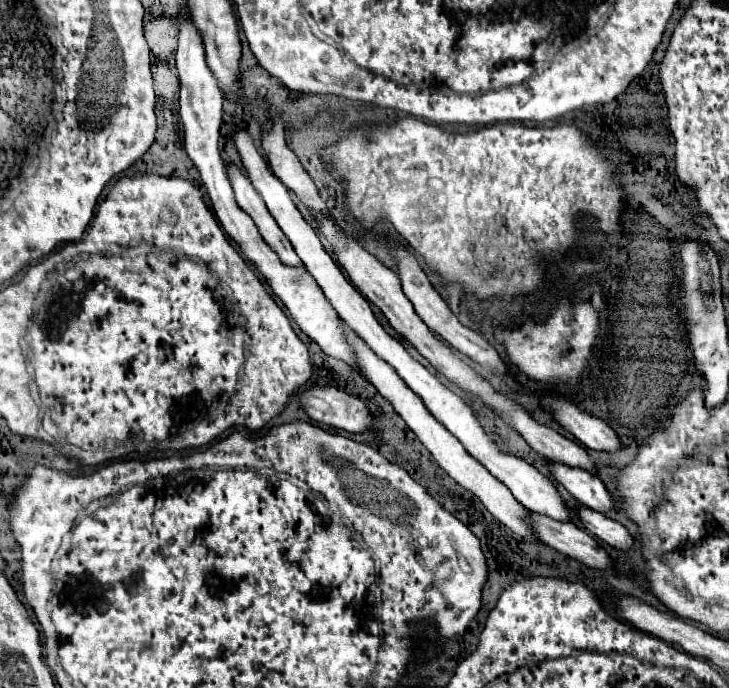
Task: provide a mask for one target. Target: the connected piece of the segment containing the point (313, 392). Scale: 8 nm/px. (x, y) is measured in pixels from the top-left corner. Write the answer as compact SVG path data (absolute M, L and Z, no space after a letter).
M312 387L300 395L306 413L314 421L344 429L348 433L364 433L374 425L368 407L336 387Z

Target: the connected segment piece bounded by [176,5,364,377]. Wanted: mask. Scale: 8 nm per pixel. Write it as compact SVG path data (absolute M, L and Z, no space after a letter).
M188 5L180 7L180 11L178 11L176 69L178 69L178 75L180 75L180 117L182 117L182 123L184 123L184 133L186 133L186 139L184 139L186 153L188 153L188 157L194 161L194 165L200 171L202 183L204 183L208 195L210 195L212 209L214 209L222 229L228 233L228 237L232 241L236 241L236 245L242 249L242 255L262 273L266 283L272 287L274 295L284 303L290 317L300 327L300 331L304 335L308 335L314 343L318 343L318 347L328 357L344 361L360 377L364 377L364 371L358 367L356 353L354 353L354 349L348 345L348 341L344 337L342 321L340 321L338 313L332 309L332 305L328 305L328 299L324 297L324 293L320 293L320 287L316 285L316 281L312 281L310 273L304 267L288 267L288 265L284 265L276 257L276 253L262 241L254 221L234 201L232 185L230 185L230 181L228 181L228 177L224 173L224 161L222 161L220 149L218 149L220 123L222 123L222 93L220 93L220 87L218 87L218 81L216 81L214 73L206 65L202 37L198 33L198 29L194 27L192 19L190 19Z

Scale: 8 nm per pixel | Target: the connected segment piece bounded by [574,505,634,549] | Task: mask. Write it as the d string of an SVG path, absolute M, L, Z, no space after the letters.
M578 505L574 511L576 511L582 527L586 531L590 531L592 535L596 535L598 539L602 539L608 545L618 547L618 549L630 549L632 547L634 539L630 537L630 533L618 521L608 519L606 515L592 511L586 505Z

